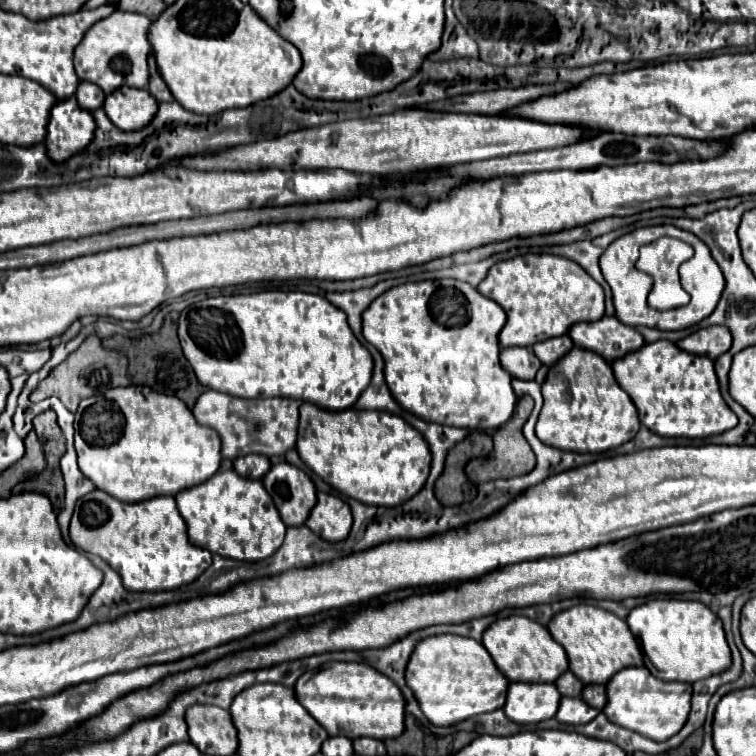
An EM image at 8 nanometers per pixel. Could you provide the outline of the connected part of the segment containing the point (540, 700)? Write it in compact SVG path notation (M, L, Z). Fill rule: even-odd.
M511 683L503 711L515 723L539 723L557 713L559 699L553 683Z

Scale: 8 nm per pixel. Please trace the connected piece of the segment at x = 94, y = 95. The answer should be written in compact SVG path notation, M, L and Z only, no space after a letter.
M81 83L81 87L77 87L77 95L75 95L77 103L81 109L85 111L95 111L99 107L103 107L103 101L105 101L105 93L93 85L93 83Z

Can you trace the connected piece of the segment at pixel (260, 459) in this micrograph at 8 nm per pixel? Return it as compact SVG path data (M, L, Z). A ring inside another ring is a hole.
M245 455L233 461L233 469L245 479L261 479L269 471L271 463L265 455Z

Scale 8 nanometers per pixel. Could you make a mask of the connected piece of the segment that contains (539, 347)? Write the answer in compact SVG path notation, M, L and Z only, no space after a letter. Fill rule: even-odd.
M561 335L561 337L553 337L549 341L541 341L533 345L535 355L541 359L541 363L545 365L553 365L555 361L559 361L567 351L573 349L573 341L569 339L569 335Z

